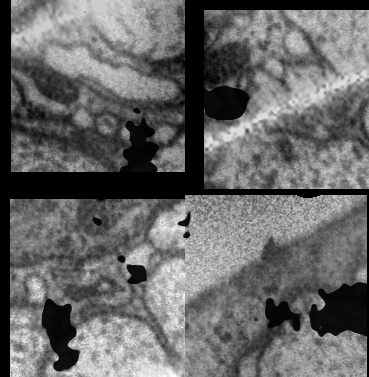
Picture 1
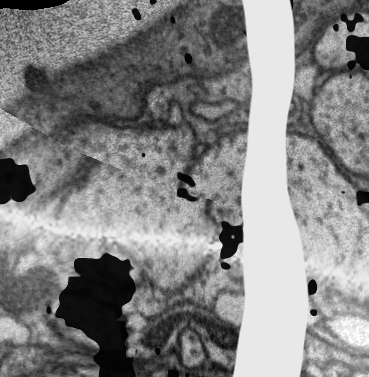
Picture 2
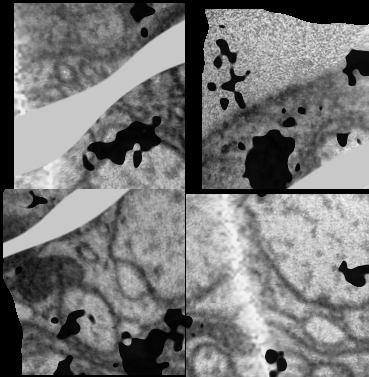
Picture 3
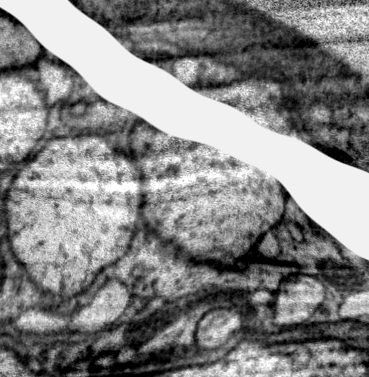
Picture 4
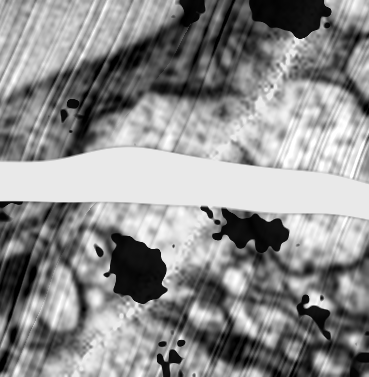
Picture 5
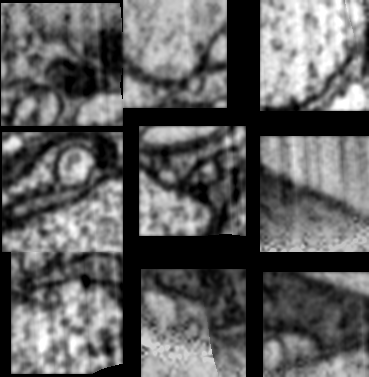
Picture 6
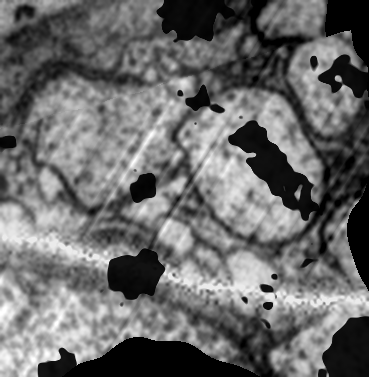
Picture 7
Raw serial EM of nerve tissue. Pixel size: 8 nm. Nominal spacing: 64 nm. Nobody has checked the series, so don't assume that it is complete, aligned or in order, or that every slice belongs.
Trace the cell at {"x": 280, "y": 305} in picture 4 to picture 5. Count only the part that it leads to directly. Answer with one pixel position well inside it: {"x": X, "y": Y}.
{"x": 54, "y": 292}

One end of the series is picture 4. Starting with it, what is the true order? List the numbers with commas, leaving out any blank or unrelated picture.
4, 6, 1, 2, 7, 3, 5

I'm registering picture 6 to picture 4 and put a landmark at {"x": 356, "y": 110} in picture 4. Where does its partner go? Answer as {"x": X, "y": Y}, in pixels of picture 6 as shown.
{"x": 320, "y": 225}

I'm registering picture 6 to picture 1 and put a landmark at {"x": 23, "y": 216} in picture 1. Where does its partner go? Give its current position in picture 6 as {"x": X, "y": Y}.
{"x": 273, "y": 281}

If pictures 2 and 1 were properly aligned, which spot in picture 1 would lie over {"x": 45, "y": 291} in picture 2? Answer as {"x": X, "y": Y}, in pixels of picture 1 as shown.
{"x": 239, "y": 66}

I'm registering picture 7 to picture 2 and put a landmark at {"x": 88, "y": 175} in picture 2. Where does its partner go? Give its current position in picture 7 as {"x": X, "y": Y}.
{"x": 31, "y": 99}

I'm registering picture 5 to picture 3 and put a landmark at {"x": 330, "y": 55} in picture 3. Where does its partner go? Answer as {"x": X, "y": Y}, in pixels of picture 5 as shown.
{"x": 95, "y": 44}

